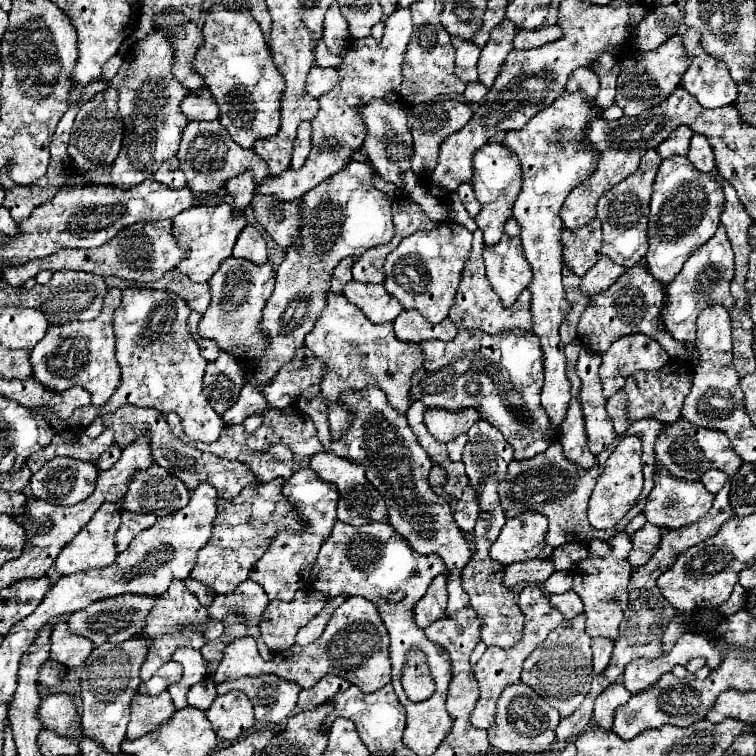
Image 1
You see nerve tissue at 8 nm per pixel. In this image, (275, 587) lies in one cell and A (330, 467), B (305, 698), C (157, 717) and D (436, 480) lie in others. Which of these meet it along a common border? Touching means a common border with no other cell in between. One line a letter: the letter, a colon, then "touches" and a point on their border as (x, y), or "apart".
A: touches (331, 483)
B: apart
C: apart
D: apart

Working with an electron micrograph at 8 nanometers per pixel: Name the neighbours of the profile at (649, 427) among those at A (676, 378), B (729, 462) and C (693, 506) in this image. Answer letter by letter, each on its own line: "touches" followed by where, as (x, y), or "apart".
A: touches (650, 417)
B: touches (657, 440)
C: touches (655, 474)

